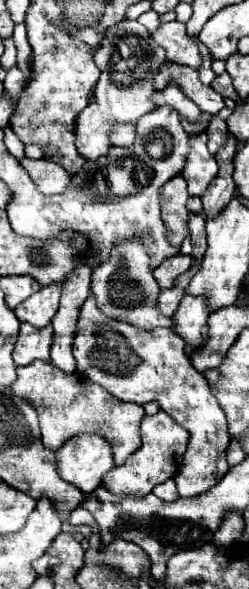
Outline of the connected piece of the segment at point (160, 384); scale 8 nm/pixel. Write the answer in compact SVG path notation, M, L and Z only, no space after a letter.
M89 296L81 308L73 354L77 360L77 372L91 382L99 382L99 386L103 386L109 394L135 404L159 400L161 410L189 430L189 446L179 474L175 476L177 490L183 498L199 496L223 478L229 470L225 458L229 446L225 412L219 408L203 374L197 372L187 358L185 342L171 328L141 330L131 324L111 320Z

